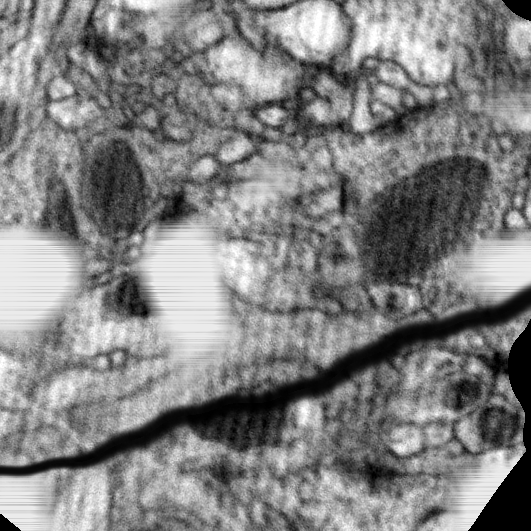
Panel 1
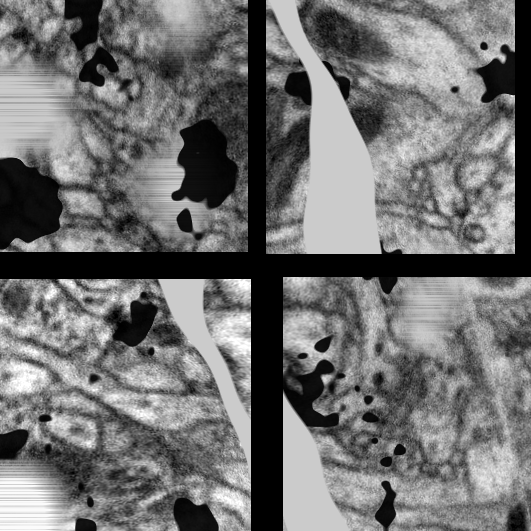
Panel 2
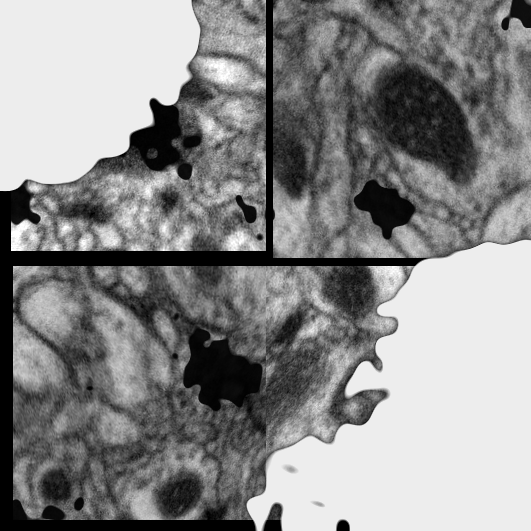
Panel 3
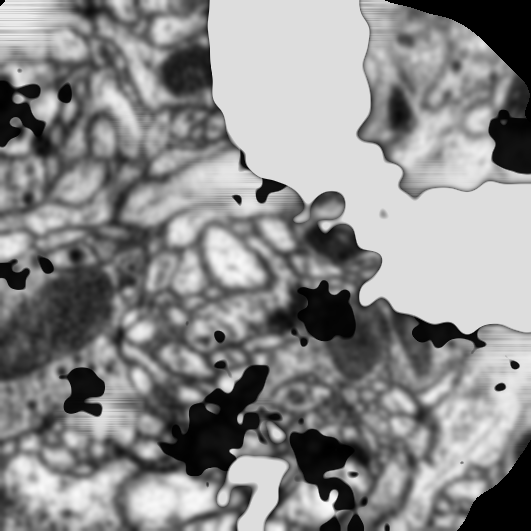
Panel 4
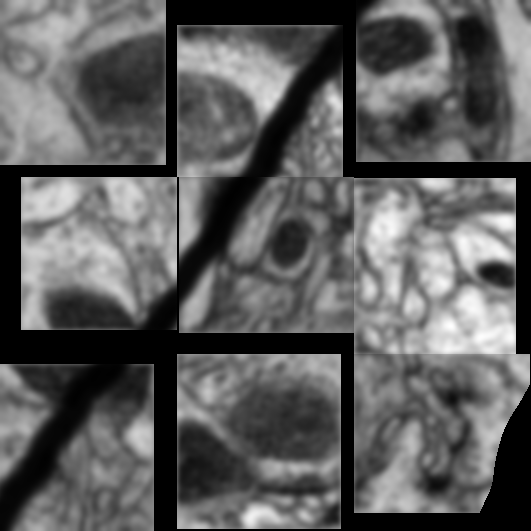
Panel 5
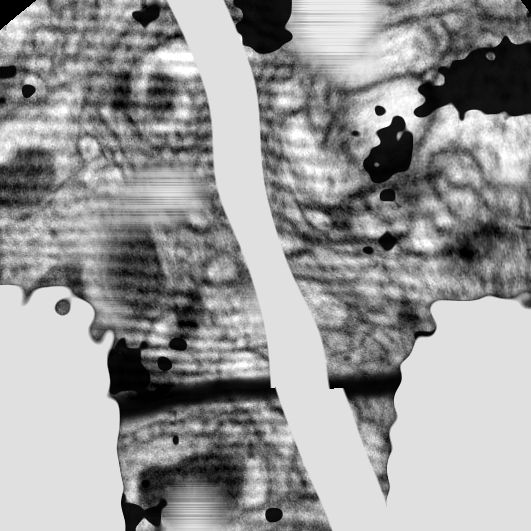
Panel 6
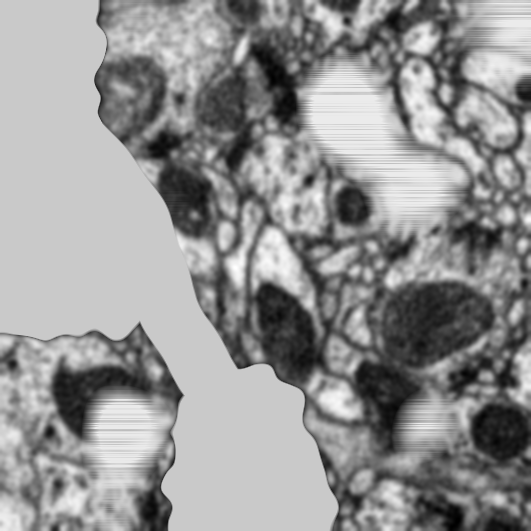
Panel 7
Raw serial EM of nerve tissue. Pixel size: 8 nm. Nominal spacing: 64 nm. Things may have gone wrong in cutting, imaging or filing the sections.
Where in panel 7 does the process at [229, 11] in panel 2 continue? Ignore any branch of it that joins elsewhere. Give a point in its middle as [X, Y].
[284, 171]

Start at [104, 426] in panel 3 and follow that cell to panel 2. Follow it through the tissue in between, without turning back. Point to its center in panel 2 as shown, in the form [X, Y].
[84, 203]

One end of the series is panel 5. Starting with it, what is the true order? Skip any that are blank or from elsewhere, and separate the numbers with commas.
5, 7, 3, 6, 1, 4, 2

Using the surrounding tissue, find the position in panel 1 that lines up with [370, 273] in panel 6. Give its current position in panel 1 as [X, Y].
[315, 160]

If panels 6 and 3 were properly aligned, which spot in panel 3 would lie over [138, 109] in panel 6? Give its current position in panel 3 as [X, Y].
[206, 496]

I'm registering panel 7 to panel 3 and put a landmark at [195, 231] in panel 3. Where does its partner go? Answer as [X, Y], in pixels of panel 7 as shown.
[364, 223]

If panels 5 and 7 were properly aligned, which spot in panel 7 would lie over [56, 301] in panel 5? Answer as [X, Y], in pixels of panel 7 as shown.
[72, 412]

